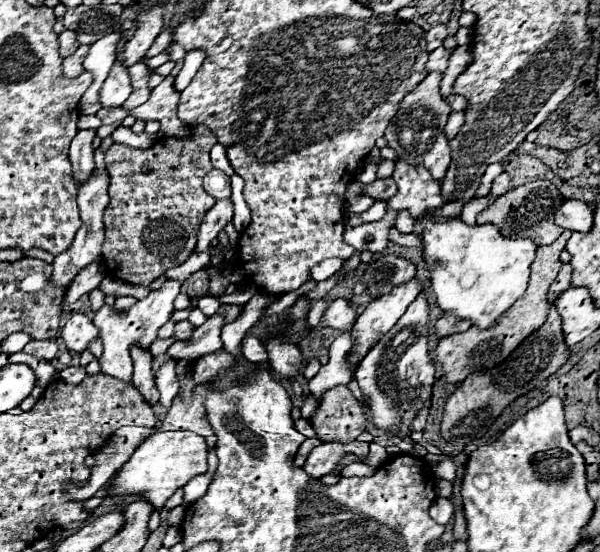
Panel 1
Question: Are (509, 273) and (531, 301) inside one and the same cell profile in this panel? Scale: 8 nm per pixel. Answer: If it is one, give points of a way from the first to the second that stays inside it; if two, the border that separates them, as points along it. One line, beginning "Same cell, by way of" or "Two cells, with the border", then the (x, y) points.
Two cells, with the border (473, 325), (479, 326), (481, 329), (491, 328), (511, 309), (514, 302), (525, 294), (531, 274), (531, 265), (536, 259), (537, 247)

